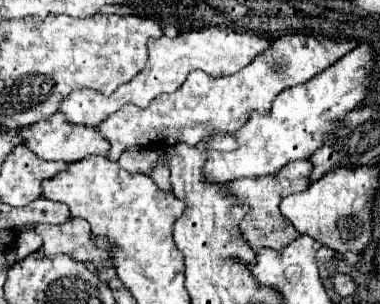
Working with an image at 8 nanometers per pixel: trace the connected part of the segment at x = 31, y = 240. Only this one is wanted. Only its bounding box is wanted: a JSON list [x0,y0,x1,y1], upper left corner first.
[18,228,42,260]

